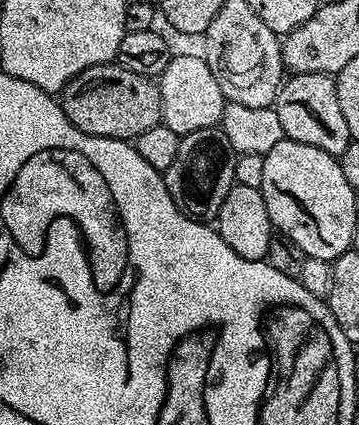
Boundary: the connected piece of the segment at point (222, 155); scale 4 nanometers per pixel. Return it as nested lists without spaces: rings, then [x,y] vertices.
[[[209,126],[180,137],[180,152],[164,172],[166,187],[180,212],[199,222],[217,219],[224,196],[235,186],[234,164],[236,153],[229,146],[221,128]]]

